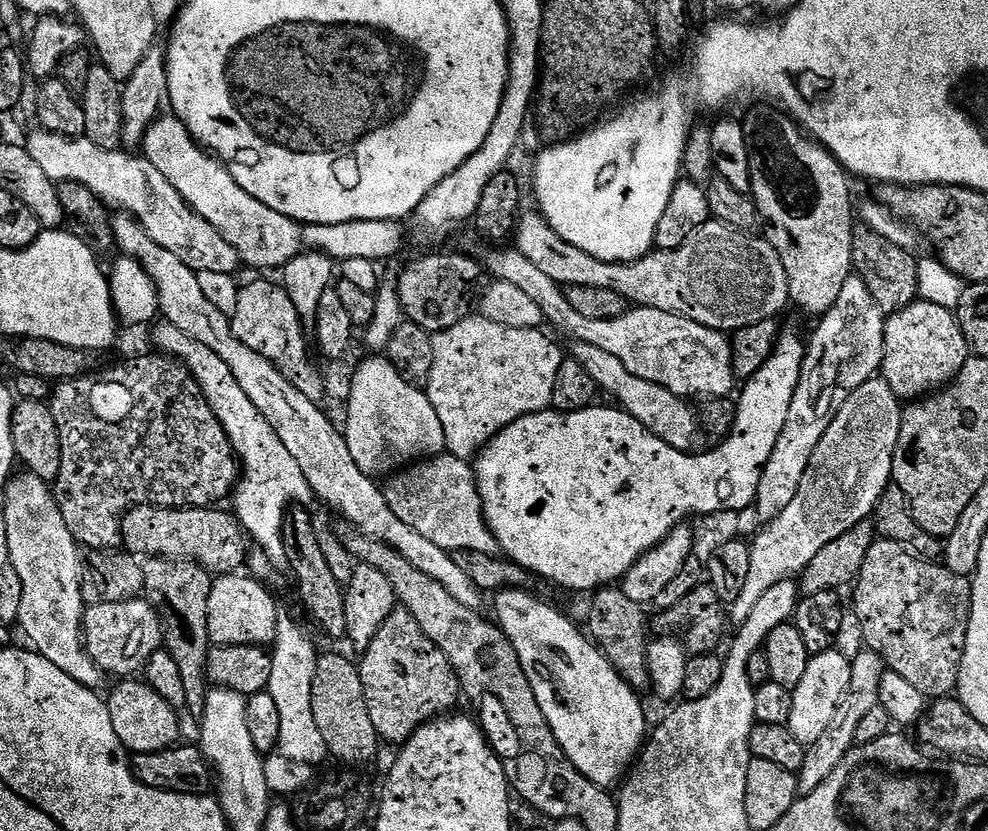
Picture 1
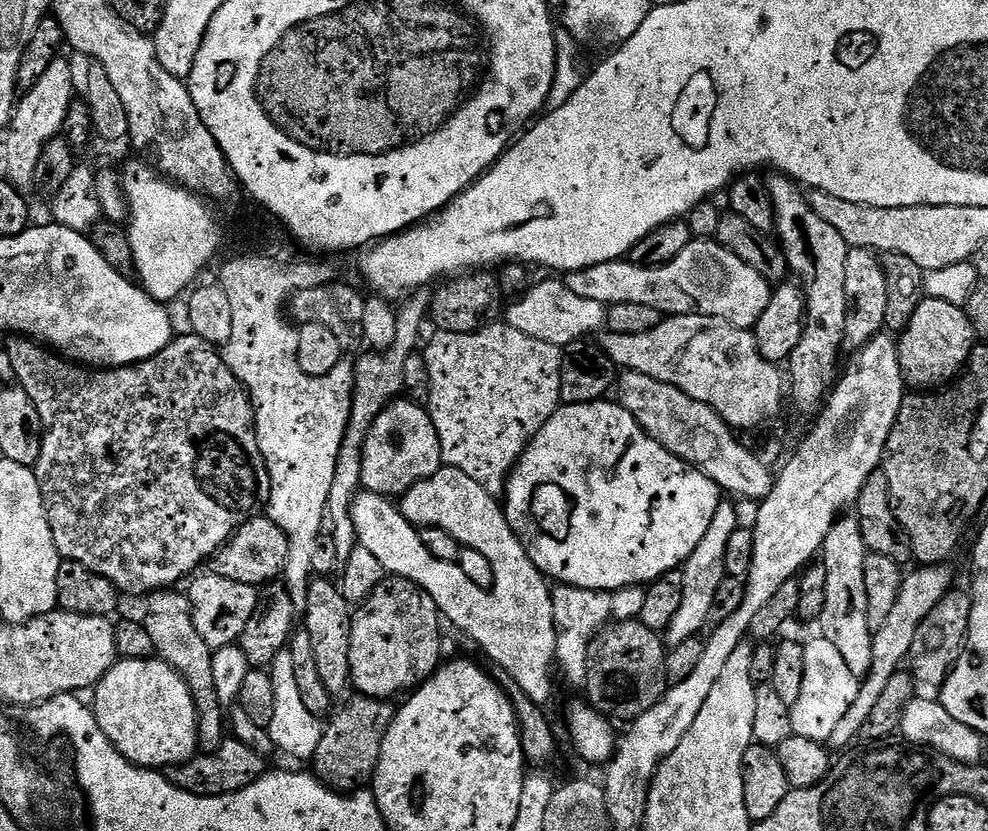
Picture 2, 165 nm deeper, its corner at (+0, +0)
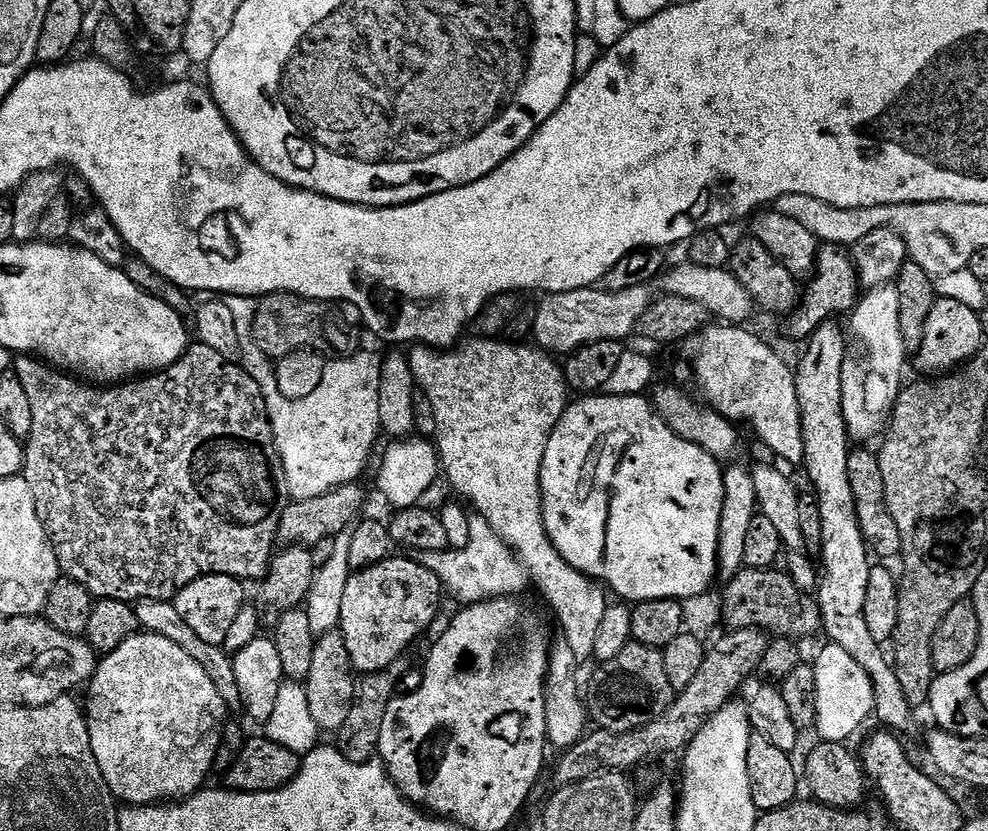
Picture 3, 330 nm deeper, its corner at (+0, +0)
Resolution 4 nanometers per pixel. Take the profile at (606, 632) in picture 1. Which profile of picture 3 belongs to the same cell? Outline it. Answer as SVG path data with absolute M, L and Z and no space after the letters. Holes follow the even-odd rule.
M630 643L622 654L600 664L586 692L586 707L597 729L605 732L634 732L654 722L672 705L674 693L666 678L664 654L659 648Z

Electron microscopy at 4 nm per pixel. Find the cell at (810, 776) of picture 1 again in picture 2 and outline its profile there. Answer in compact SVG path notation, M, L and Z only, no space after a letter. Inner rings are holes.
M948 564L920 566L915 569L917 572L912 572L909 576L907 573L901 579L900 590L896 593L896 601L890 614L886 614L886 622L882 622L882 626L875 629L872 637L874 662L860 685L860 693L854 700L854 706L846 712L846 718L838 722L838 730L834 730L830 741L833 749L846 747L856 735L859 737L863 733L864 724L870 718L870 710L874 710L882 690L886 690L886 682L890 682L895 672L901 671L903 664L900 663L903 660L905 663L911 657L914 638L920 627L927 621L930 610L934 610L934 606L938 606L938 602L942 602L942 598L953 591L954 584L952 584L950 569Z

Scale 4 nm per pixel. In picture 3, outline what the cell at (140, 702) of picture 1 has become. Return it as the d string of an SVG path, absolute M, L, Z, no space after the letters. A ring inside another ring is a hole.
M141 631L137 635L126 638L126 642L122 642L122 646L118 646L118 650L107 653L97 663L96 673L92 675L86 691L88 691L86 719L90 746L94 750L94 758L98 758L98 770L102 770L102 778L106 778L106 786L110 786L117 801L128 806L175 802L192 796L205 787L204 779L210 774L213 775L214 772L212 763L220 749L220 739L224 733L225 723L229 719L230 709L225 704L222 694L218 694L218 686L214 686L214 682L210 682L210 674L206 674L206 670L202 670L202 666L198 666L198 662L194 662L194 658L190 658L190 654L186 654L186 650L182 650L182 646L170 642L170 638L162 638L153 632Z

